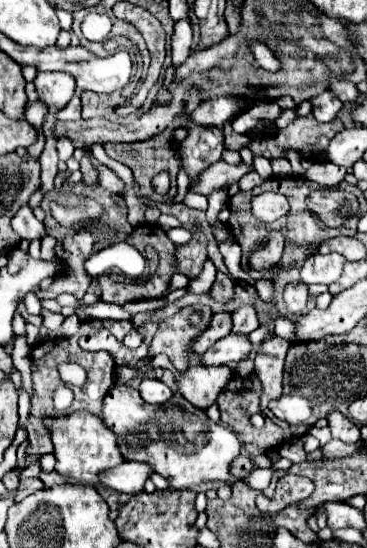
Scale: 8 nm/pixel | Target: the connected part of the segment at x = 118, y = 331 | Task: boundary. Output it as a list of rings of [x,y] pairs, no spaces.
[[[121,319],[121,321],[107,321],[111,327],[111,331],[113,331],[113,335],[117,337],[117,339],[123,339],[131,329],[133,329],[133,325],[131,325],[131,321],[127,321],[127,319]]]

